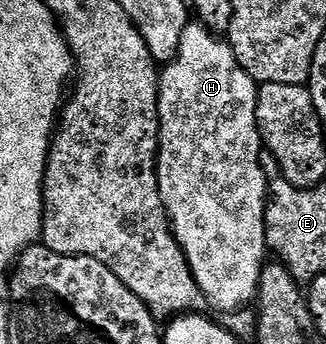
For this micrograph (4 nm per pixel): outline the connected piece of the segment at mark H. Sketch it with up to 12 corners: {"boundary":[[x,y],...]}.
{"boundary":[[187,24],[159,76],[157,170],[208,304],[256,302],[259,87]]}

